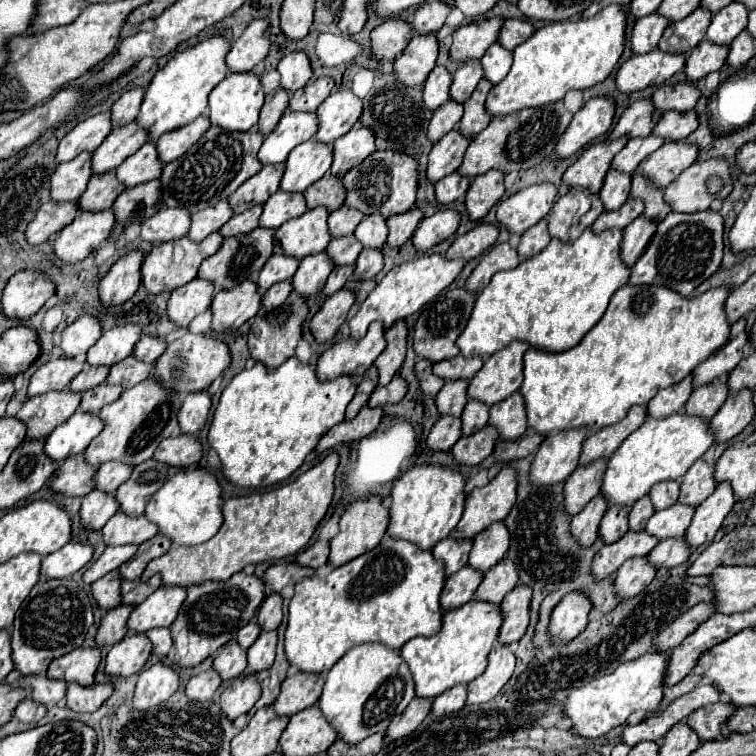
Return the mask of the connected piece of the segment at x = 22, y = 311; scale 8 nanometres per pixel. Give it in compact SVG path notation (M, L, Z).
M21 270L7 282L1 298L1 308L7 318L31 318L51 296L55 288L39 272Z

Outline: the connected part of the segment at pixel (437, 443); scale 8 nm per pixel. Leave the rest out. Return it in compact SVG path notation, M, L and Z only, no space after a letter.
M443 416L427 436L427 448L431 452L447 452L461 438L461 420L453 416Z

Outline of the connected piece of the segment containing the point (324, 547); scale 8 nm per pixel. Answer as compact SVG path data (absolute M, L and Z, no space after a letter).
M315 542L309 548L305 548L303 552L299 552L295 556L295 562L299 566L319 568L319 566L327 564L327 554L329 554L329 542Z

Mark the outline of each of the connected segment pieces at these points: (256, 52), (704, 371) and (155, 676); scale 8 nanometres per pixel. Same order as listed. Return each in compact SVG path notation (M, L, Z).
M253 20L243 34L231 42L225 58L229 72L251 72L269 52L269 34L265 20Z
M741 318L731 326L731 336L727 344L715 350L715 354L711 354L707 362L699 364L693 370L693 388L711 384L713 380L721 378L723 374L729 374L743 358L745 344L747 344L747 332L745 332L745 320Z
M161 662L153 664L139 674L133 694L133 708L155 708L155 704L163 704L163 700L167 700L177 690L177 686L179 678L173 668L163 666Z

